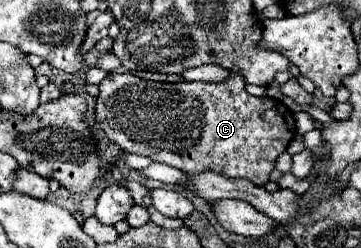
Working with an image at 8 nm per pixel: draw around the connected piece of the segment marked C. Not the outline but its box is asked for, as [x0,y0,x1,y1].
[96,72,296,186]

